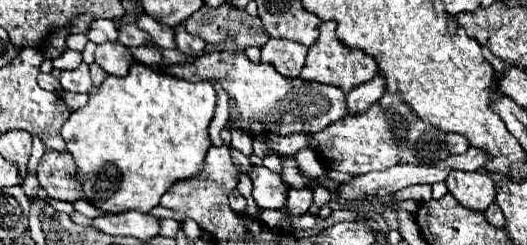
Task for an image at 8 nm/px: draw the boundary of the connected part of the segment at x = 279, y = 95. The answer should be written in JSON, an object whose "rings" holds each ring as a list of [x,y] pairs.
{"rings":[[[213,52],[205,54],[193,62],[177,64],[165,68],[165,72],[179,76],[183,80],[199,82],[199,80],[221,80],[223,88],[231,98],[235,98],[237,106],[227,126],[235,124],[237,128],[251,130],[253,134],[299,134],[299,132],[319,132],[321,128],[341,120],[347,112],[345,108],[345,92],[337,86],[309,82],[301,78],[287,78],[279,74],[273,64],[255,64],[243,52]]]}

